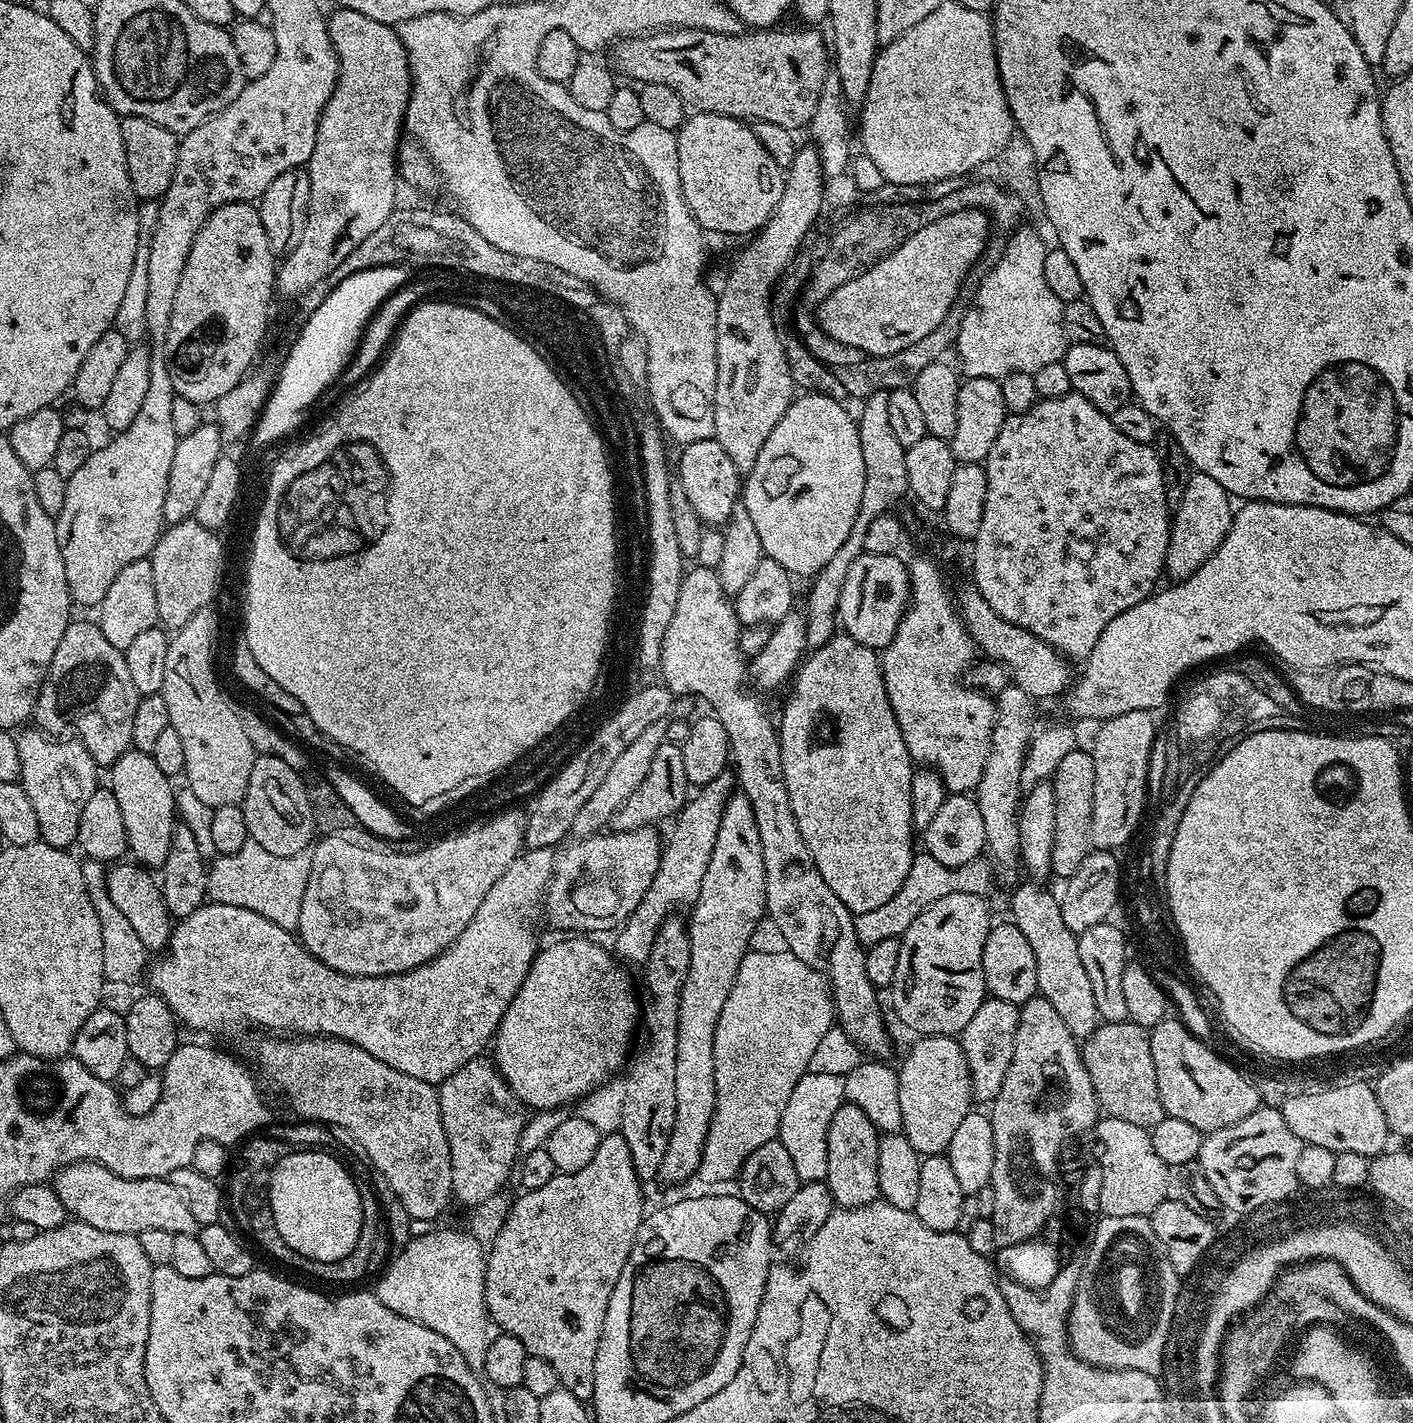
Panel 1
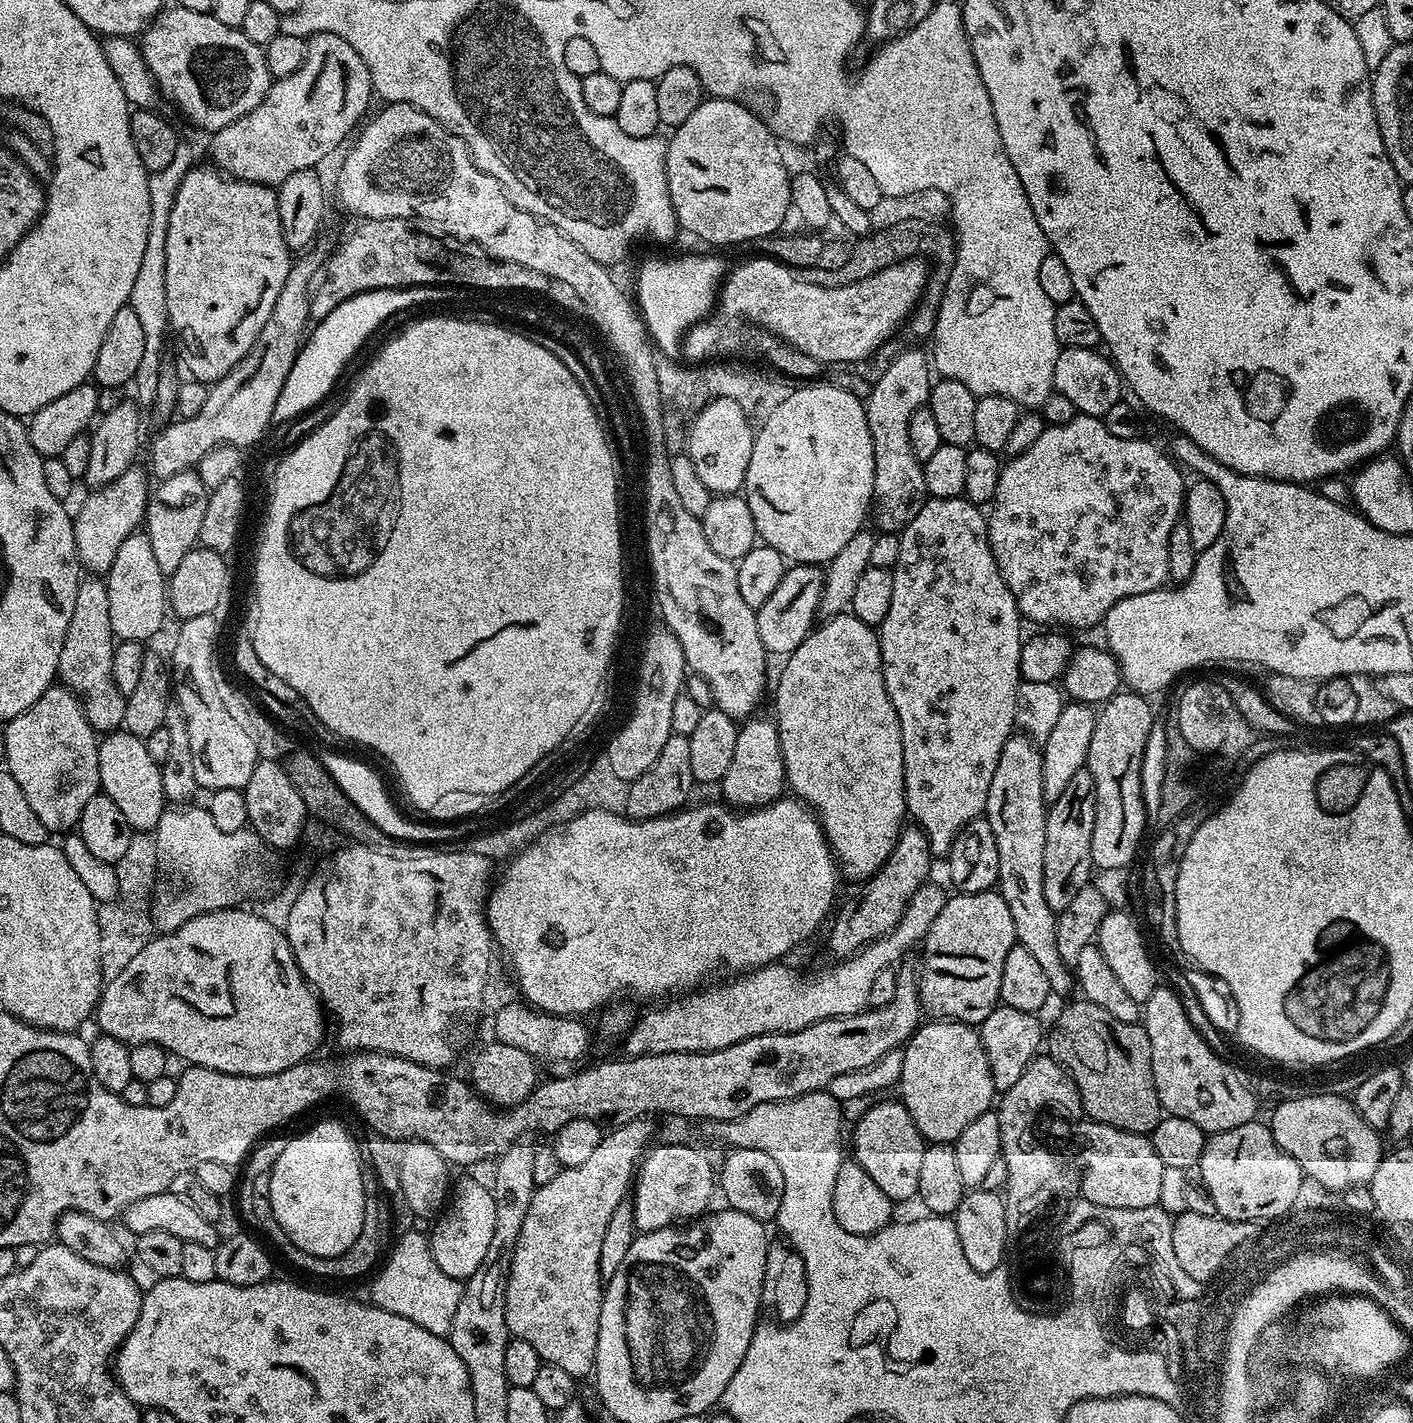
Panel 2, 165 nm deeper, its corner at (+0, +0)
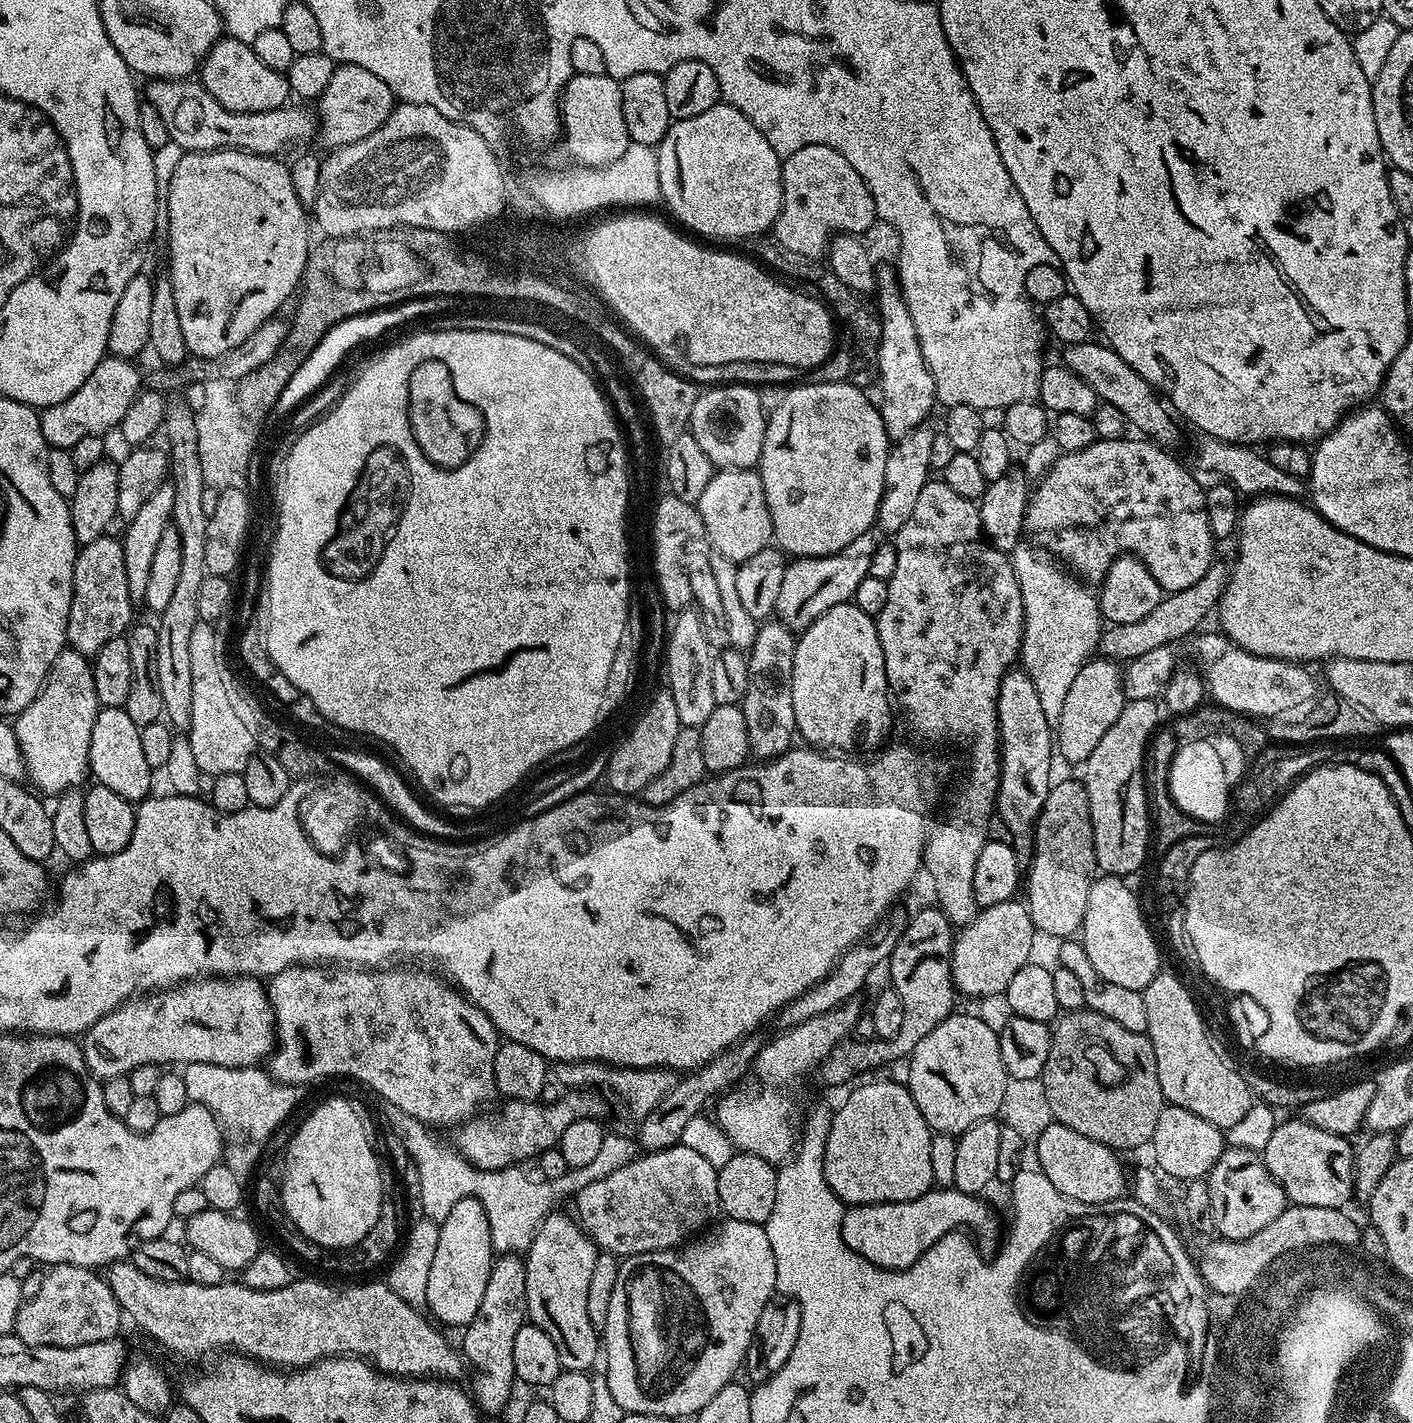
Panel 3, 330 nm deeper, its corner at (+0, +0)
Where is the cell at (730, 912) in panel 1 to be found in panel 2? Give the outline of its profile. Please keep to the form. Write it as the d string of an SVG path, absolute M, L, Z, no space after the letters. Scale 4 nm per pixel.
M753 714L738 728L738 742L734 742L734 762L726 770L718 785L724 791L723 799L740 810L751 810L773 804L786 792L784 759L776 721L771 715Z

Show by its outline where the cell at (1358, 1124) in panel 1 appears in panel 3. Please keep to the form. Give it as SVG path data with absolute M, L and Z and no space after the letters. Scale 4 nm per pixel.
M1302 1118L1288 1120L1280 1124L1268 1136L1268 1141L1262 1147L1262 1155L1266 1170L1270 1170L1272 1177L1282 1186L1285 1197L1291 1203L1302 1206L1330 1206L1331 1208L1344 1208L1347 1200L1353 1199L1352 1175L1354 1174L1354 1148L1349 1137L1330 1134L1330 1130L1320 1130Z

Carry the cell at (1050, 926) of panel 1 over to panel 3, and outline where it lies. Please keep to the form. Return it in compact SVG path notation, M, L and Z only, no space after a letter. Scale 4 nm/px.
M1013 666L1009 668L1008 673L1002 678L1002 686L998 690L998 702L996 703L996 717L1000 723L1000 785L996 791L996 810L995 815L1004 823L1004 828L1009 832L1010 843L1016 849L1016 855L1021 858L1031 857L1032 854L1032 837L1036 827L1036 819L1040 817L1042 806L1046 802L1048 792L1052 789L1054 775L1052 776L1052 756L1054 760L1054 728L1053 725L1046 722L1046 713L1042 711L1042 705L1038 699L1038 690L1034 690L1034 682L1030 682L1030 674L1026 674L1023 667Z

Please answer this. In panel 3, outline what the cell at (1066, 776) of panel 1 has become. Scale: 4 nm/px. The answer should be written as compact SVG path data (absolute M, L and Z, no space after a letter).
M1079 779L1053 783L1036 819L1030 863L1026 868L1026 903L1033 929L1055 938L1075 937L1084 927L1090 886L1098 879L1090 798Z

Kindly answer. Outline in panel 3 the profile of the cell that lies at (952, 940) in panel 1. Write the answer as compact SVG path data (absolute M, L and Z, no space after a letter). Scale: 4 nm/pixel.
M1013 898L1007 900L1006 902L998 902L998 906L990 906L989 908L980 908L977 911L976 917L968 923L965 928L959 929L955 933L953 942L952 942L952 982L953 985L961 997L964 996L997 996L999 997L1006 989L1010 986L1010 978L1014 978L1014 974L1018 974L1018 970L1022 970L1024 964L1029 963L1030 957L1028 956L1032 952L1032 936L1034 937L1034 929L1032 926L1032 919L1028 913L1027 903L1021 902L1019 904L1019 899Z

